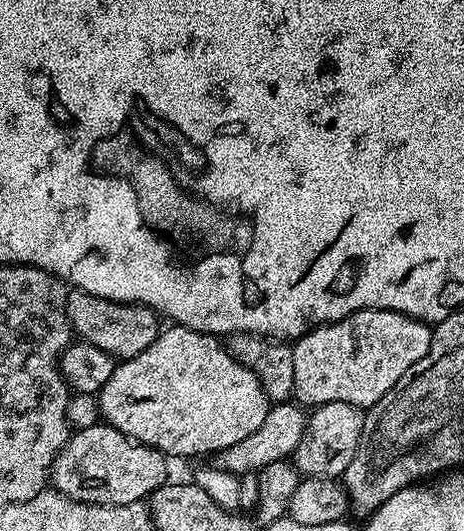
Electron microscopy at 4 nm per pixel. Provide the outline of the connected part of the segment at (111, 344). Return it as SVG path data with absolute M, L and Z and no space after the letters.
M80 289L70 290L67 313L69 324L84 342L99 345L99 349L117 361L143 353L143 349L147 349L147 345L151 345L151 341L155 341L159 334L159 316L149 307L141 303L114 303L112 299L95 297Z

